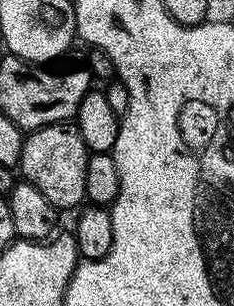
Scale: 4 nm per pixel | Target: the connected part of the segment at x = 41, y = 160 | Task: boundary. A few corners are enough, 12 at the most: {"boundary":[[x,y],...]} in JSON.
{"boundary":[[73,122],[23,138],[20,175],[54,208],[86,199],[91,152]]}

